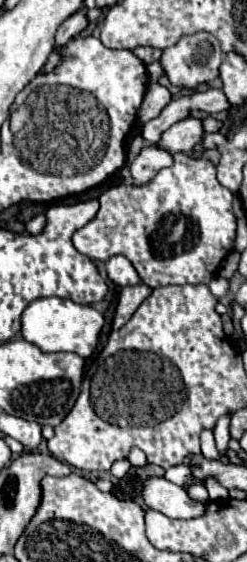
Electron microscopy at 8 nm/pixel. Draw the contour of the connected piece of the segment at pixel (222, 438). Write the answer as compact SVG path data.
M222 416L214 428L214 436L216 436L216 448L220 452L220 462L222 464L228 464L228 456L226 456L226 450L228 450L228 442L230 442L230 434L228 434L228 424L230 424L230 416Z

